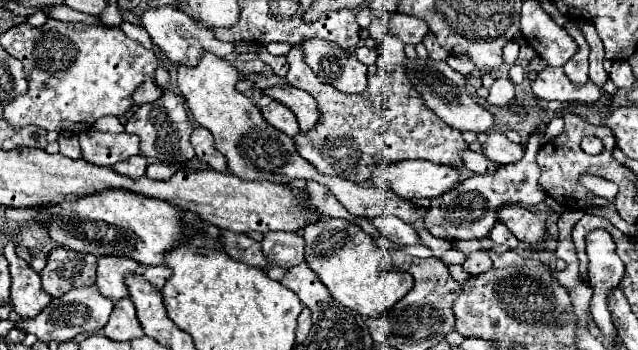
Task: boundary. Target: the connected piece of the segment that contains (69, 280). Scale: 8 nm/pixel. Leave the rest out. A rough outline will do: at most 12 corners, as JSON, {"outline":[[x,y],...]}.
{"outline":[[55,248],[41,272],[47,294],[95,284],[97,258]]}

